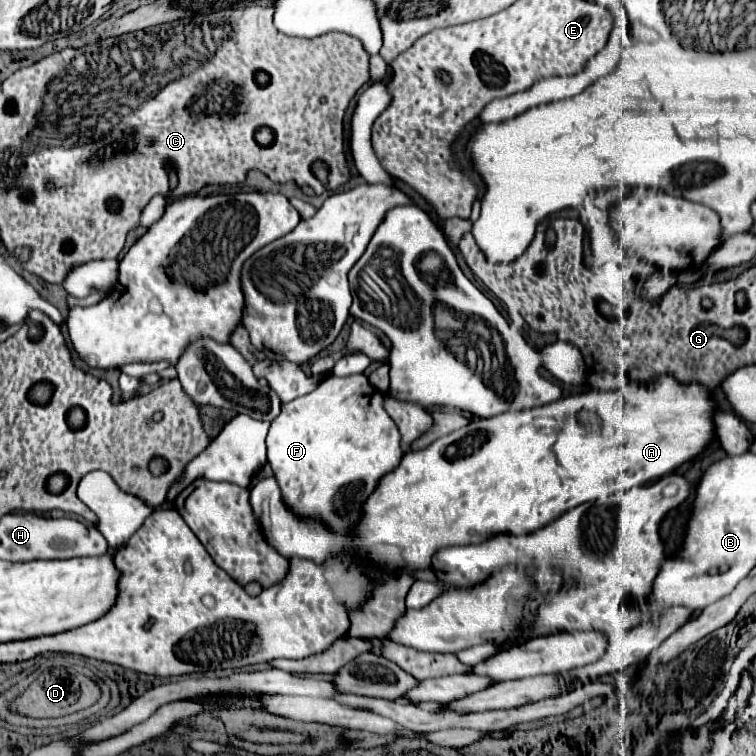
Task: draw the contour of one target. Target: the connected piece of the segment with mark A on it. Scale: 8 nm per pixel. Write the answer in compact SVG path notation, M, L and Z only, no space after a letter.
M662 374L660 378L654 378L650 380L648 384L644 382L638 382L634 386L628 386L624 390L614 390L614 392L584 392L584 394L574 394L574 396L568 396L568 398L560 398L552 404L544 404L544 406L538 406L538 408L530 408L530 410L522 410L522 412L506 412L506 414L498 414L498 416L492 416L492 418L484 418L484 420L478 420L478 422L470 422L468 426L440 438L440 440L434 440L428 448L424 450L418 450L418 452L410 452L402 458L400 466L386 474L376 492L368 498L366 506L364 506L364 518L360 522L360 526L356 528L356 534L352 540L344 540L340 536L334 536L326 526L318 524L318 522L312 522L312 520L302 520L302 518L296 518L288 508L286 504L282 502L282 496L280 496L280 488L276 484L276 478L266 478L262 482L258 482L252 490L250 490L250 504L254 508L254 512L258 516L262 516L262 528L266 528L266 540L270 546L274 546L282 556L286 558L292 558L292 556L300 556L300 558L310 558L310 560L316 560L316 562L322 562L330 556L334 556L336 552L340 552L346 544L354 542L354 546L362 548L362 546L368 546L368 544L394 544L400 548L400 554L402 554L402 560L406 564L406 572L408 576L416 570L426 570L430 568L430 558L432 554L436 552L436 548L442 548L442 546L454 546L454 544L478 544L478 542L484 542L486 538L490 536L496 536L496 534L530 534L550 522L554 522L558 516L562 516L566 510L572 510L574 506L580 506L584 502L594 502L598 498L604 498L604 496L610 496L610 494L618 494L622 490L630 490L634 486L644 486L646 482L650 480L658 480L666 474L672 474L678 466L682 466L684 462L696 458L698 454L702 454L708 444L716 438L716 424L714 424L714 416L718 412L718 404L716 400L712 398L710 390L698 382L692 382L692 384L682 384L678 382L674 376L668 376L668 374Z

